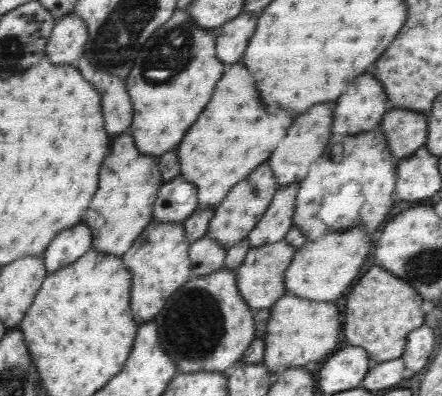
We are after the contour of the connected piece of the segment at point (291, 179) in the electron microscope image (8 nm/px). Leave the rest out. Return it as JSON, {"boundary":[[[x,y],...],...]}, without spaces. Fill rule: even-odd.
{"boundary":[[[315,105],[313,109],[307,109],[303,115],[297,115],[297,125],[293,123],[287,129],[285,139],[281,139],[279,147],[269,157],[269,167],[273,169],[273,178],[279,187],[295,185],[308,175],[311,163],[314,163],[323,154],[331,137],[331,121],[333,113],[327,105]]]}

